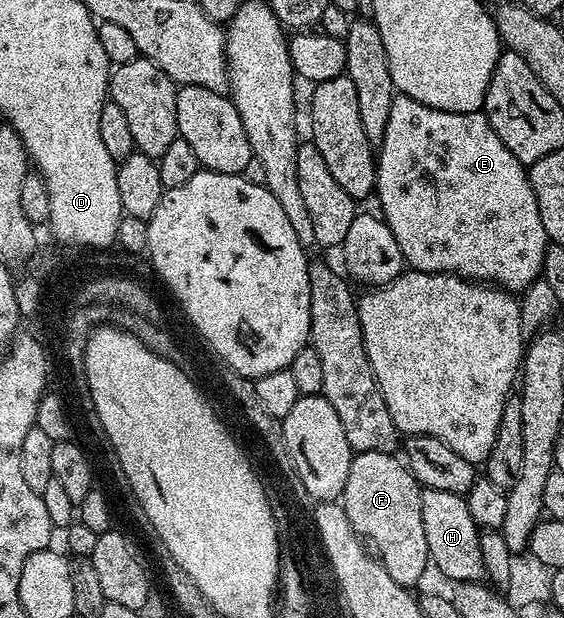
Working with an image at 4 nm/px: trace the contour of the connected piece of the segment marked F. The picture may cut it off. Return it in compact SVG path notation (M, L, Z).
M355 452L352 463L348 467L348 483L344 483L344 491L340 498L342 509L348 515L355 533L362 538L363 542L368 543L369 548L388 571L388 575L392 575L396 583L407 587L414 587L430 565L428 539L424 539L422 490L423 486L419 485L417 479L410 473L405 460L399 459L393 452Z

